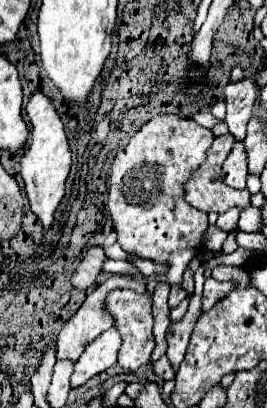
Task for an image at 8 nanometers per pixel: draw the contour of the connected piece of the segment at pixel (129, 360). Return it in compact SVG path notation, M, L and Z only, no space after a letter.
M147 281L147 295L141 295L141 293L135 293L135 291L129 291L129 289L115 289L115 291L109 291L105 301L103 301L103 307L105 311L113 317L113 327L119 331L121 335L121 349L119 349L119 365L127 371L135 371L139 369L141 365L145 365L151 357L151 351L155 347L155 341L153 341L153 315L151 315L151 293L155 289L157 281Z

